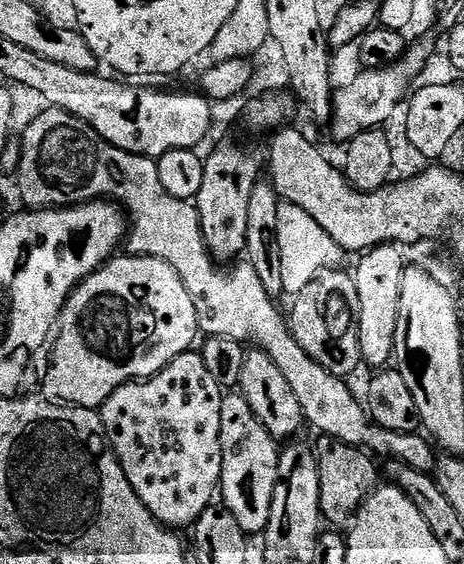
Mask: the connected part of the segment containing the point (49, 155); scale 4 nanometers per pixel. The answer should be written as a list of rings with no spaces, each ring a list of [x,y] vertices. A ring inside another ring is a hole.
[[[53,108],[43,109],[43,114],[38,114],[30,122],[30,127],[22,134],[22,155],[18,158],[18,194],[22,197],[23,207],[32,210],[52,210],[59,206],[79,206],[82,202],[93,202],[95,200],[113,200],[125,213],[128,215],[128,235],[124,240],[124,246],[130,254],[141,254],[143,256],[149,256],[151,258],[159,258],[160,260],[168,263],[173,270],[178,273],[180,280],[184,280],[184,288],[188,288],[188,296],[192,296],[192,305],[196,308],[196,320],[198,321],[198,329],[203,335],[212,338],[231,338],[234,342],[240,342],[243,344],[249,343],[248,340],[251,338],[253,345],[257,349],[263,350],[269,358],[274,361],[276,368],[280,368],[280,372],[284,372],[284,380],[288,380],[288,385],[291,386],[292,392],[296,392],[296,400],[300,400],[300,408],[302,409],[302,417],[307,423],[310,422],[319,431],[319,435],[327,438],[334,438],[337,442],[343,442],[349,446],[357,446],[359,448],[365,448],[371,455],[379,456],[385,450],[391,450],[395,454],[397,461],[403,466],[410,466],[419,472],[430,472],[433,471],[436,465],[436,453],[434,454],[435,447],[431,445],[429,441],[421,433],[416,434],[397,434],[391,430],[385,430],[383,426],[375,424],[367,410],[367,407],[363,405],[361,401],[358,402],[354,399],[352,391],[346,387],[347,383],[336,377],[332,372],[328,372],[324,368],[320,368],[320,364],[316,364],[316,360],[312,360],[312,356],[308,356],[308,352],[304,352],[304,348],[300,348],[300,344],[294,338],[294,333],[290,331],[287,319],[278,311],[279,303],[275,299],[271,298],[268,292],[264,292],[264,284],[260,284],[260,276],[256,276],[256,268],[252,268],[252,264],[248,260],[238,260],[233,263],[232,269],[223,268],[219,263],[214,261],[213,254],[206,246],[206,241],[202,235],[202,229],[200,228],[200,220],[198,219],[198,211],[195,209],[190,202],[180,200],[176,196],[168,196],[168,192],[164,192],[164,184],[160,184],[160,172],[158,171],[157,161],[153,158],[145,158],[139,154],[129,154],[124,152],[120,148],[116,148],[111,142],[106,142],[96,131],[91,128],[87,122],[80,120],[76,116],[72,116],[68,112],[63,110],[55,110]]]

